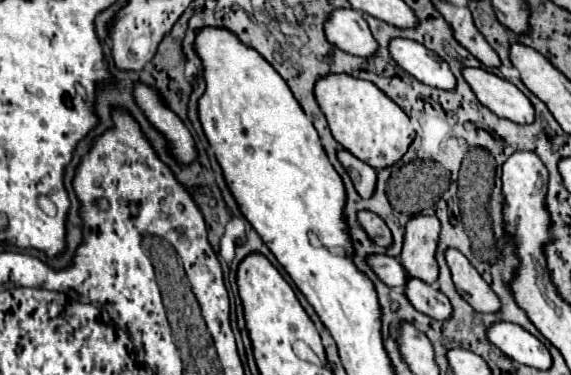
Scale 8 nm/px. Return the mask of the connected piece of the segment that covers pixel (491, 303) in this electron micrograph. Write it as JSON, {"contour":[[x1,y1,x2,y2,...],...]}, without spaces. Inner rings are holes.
{"contour":[[447,248,445,262,449,266,453,284,461,298,465,298,477,312,497,312,499,308,497,296,459,250]]}

